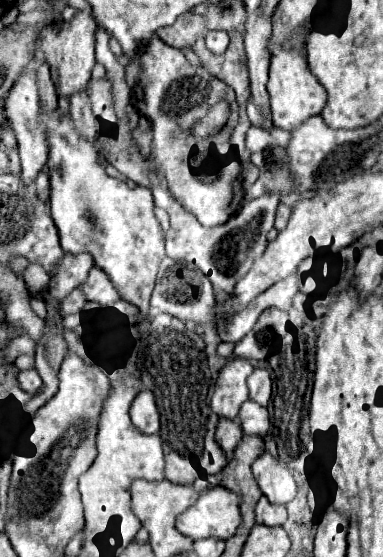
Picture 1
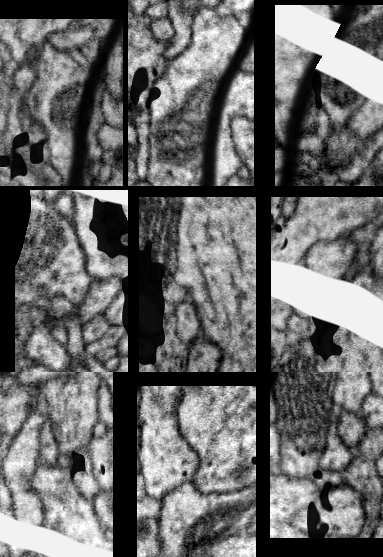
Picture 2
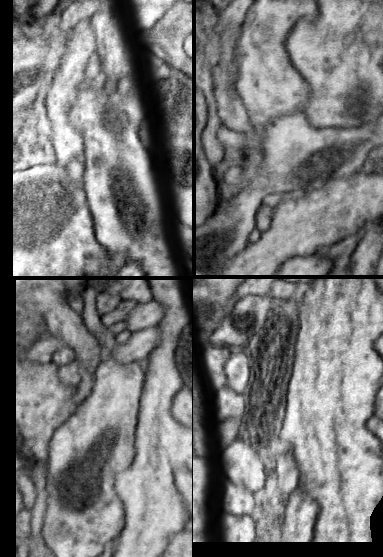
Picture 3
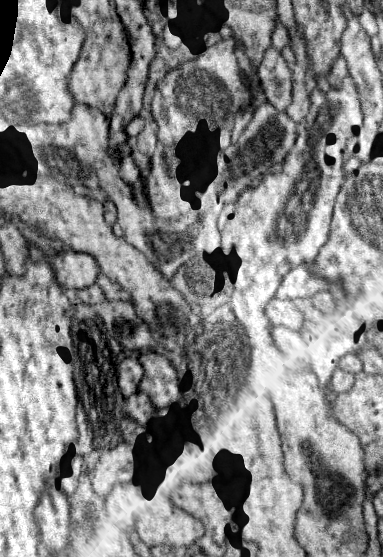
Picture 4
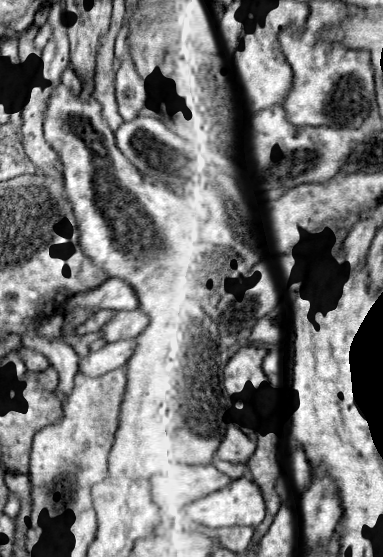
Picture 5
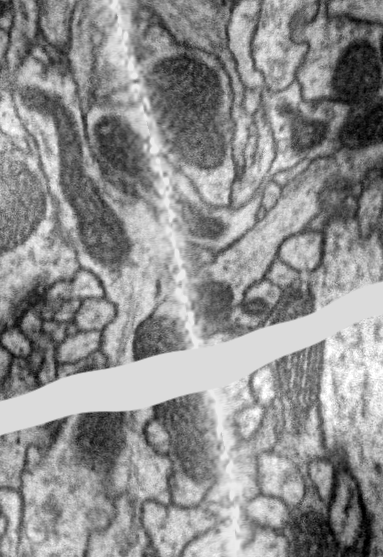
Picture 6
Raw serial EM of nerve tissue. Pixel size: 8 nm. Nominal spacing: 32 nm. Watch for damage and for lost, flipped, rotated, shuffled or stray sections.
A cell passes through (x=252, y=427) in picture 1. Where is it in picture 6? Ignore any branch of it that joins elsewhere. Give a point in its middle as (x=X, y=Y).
(x=249, y=418)

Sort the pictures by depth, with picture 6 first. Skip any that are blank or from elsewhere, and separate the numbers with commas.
6, 5, 4, 3, 2, 1

